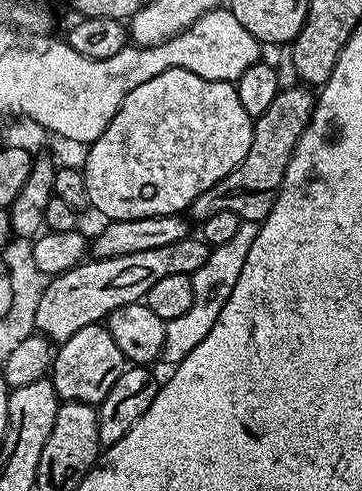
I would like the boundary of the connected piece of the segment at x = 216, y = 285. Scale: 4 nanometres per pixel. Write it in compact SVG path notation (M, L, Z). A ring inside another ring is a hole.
M242 220L239 231L229 241L223 242L223 246L212 249L207 262L193 272L195 302L191 302L191 310L180 318L165 322L165 345L161 351L164 363L169 363L169 366L180 364L187 354L191 354L191 350L195 350L195 346L199 346L199 342L203 342L203 338L207 338L211 326L215 326L215 318L219 318L219 310L227 306L227 298L231 298L231 290L235 290L235 282L239 282L243 262L247 262L247 253L251 250L251 242L255 242L258 227L256 220Z

